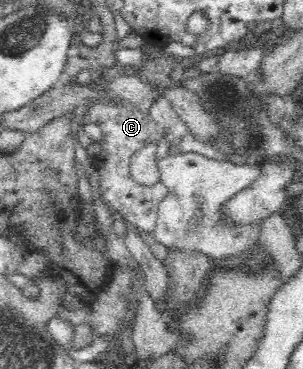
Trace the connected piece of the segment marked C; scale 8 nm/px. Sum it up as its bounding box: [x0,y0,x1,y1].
[83,72,169,233]

